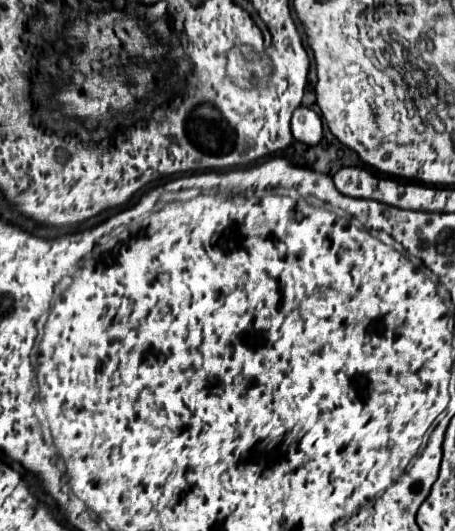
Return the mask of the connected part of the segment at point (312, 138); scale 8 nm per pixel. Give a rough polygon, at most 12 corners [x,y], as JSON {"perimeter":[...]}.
{"perimeter":[[299,106],[293,112],[291,132],[303,144],[319,144],[321,116]]}

